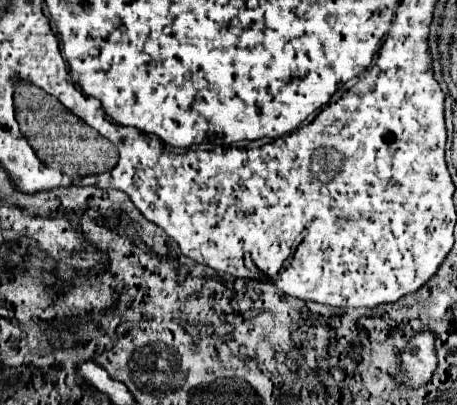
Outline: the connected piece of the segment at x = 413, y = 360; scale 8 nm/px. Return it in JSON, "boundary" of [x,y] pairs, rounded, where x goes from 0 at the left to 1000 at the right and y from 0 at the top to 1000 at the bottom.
{"boundary":[[[939,815],[904,830],[886,869],[877,874],[877,899],[891,914],[882,943],[891,943],[895,953],[921,953],[926,943],[943,938],[943,923],[956,904],[956,879],[947,859],[947,825]]]}

